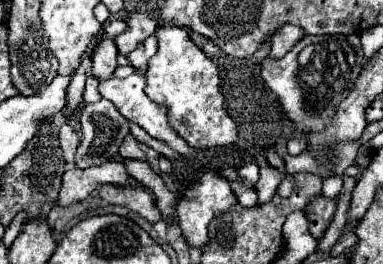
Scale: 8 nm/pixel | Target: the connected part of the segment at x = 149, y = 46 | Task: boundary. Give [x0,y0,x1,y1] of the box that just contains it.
[127,35,158,69]

